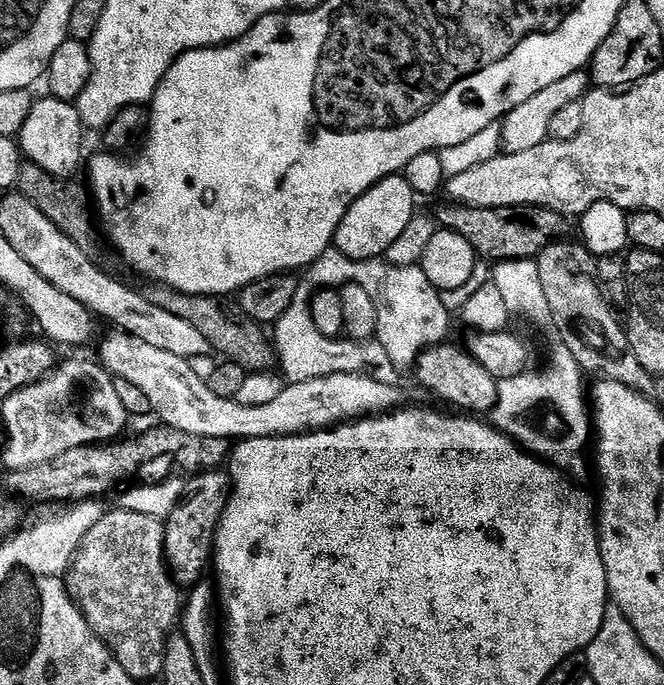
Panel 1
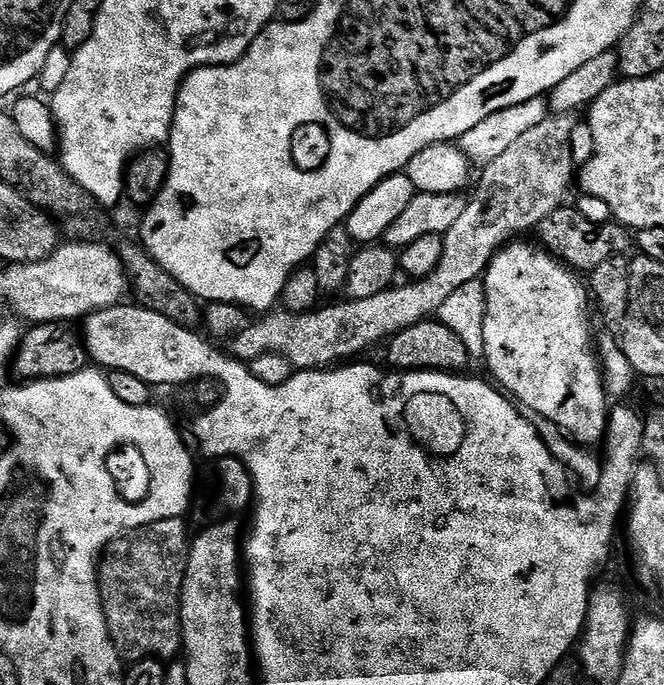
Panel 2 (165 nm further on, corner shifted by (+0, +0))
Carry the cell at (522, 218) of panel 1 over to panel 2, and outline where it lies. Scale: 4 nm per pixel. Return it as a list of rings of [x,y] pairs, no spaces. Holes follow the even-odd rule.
[[[565,206],[554,210],[550,218],[541,222],[538,235],[544,251],[580,274],[591,274],[602,262],[609,261],[615,256],[625,255],[628,252],[628,244],[630,248],[630,232],[623,224],[590,222],[576,206]]]

